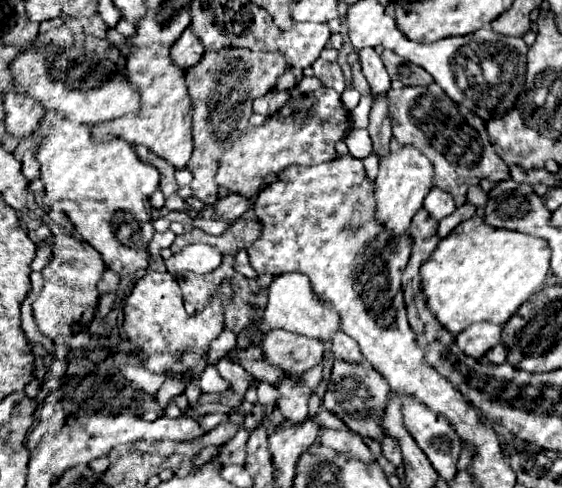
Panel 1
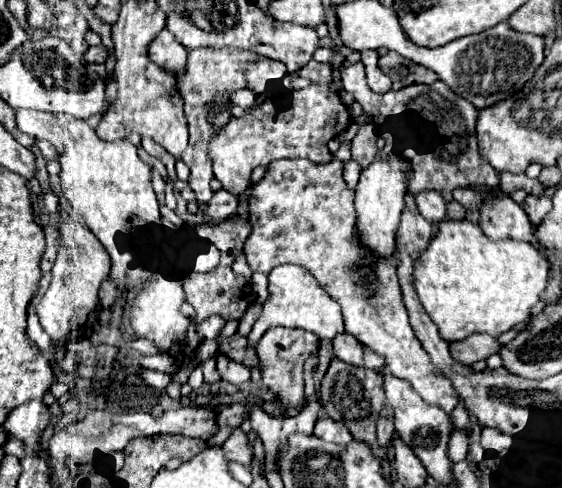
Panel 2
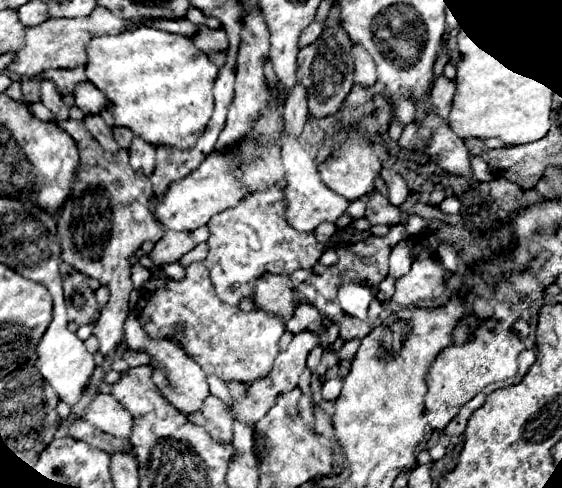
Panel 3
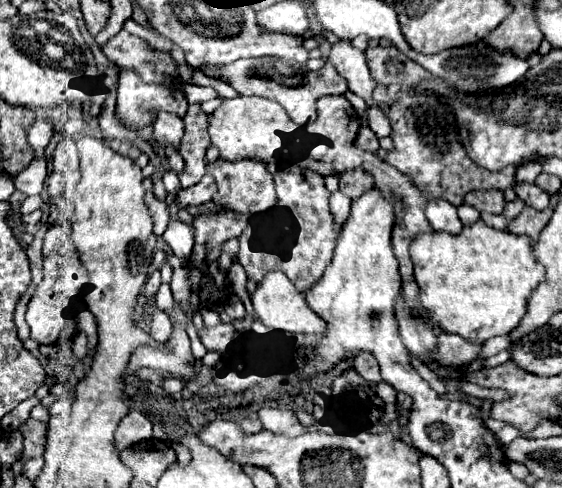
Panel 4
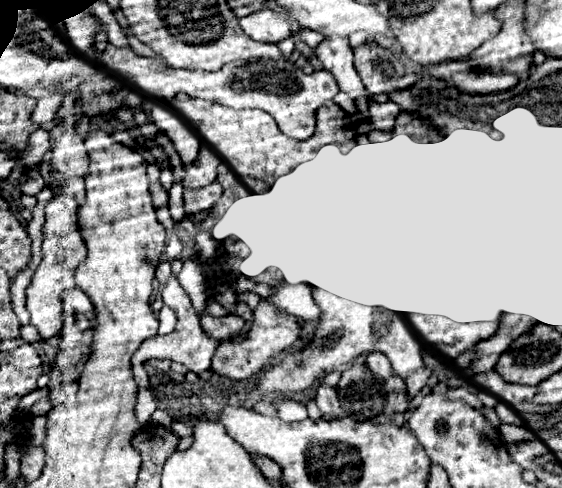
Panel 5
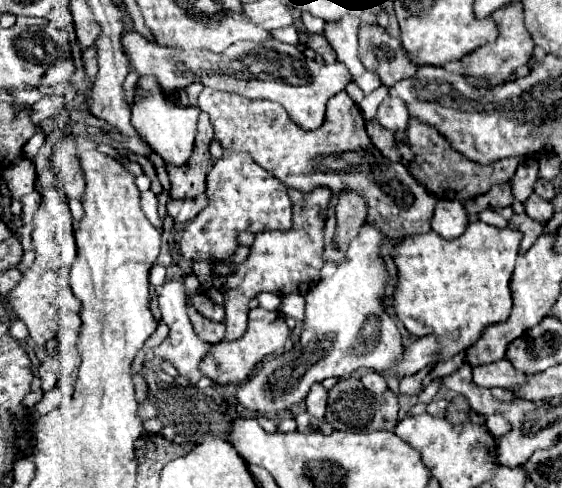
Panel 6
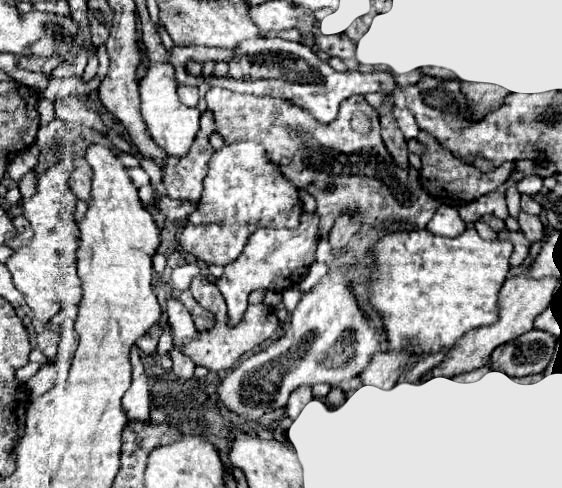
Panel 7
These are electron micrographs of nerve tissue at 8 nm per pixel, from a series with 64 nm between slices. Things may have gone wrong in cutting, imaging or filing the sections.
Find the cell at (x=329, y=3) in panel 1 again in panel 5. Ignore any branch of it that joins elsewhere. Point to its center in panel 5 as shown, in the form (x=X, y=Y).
(x=265, y=25)

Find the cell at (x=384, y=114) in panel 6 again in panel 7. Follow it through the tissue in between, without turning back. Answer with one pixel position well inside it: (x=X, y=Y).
(x=406, y=121)

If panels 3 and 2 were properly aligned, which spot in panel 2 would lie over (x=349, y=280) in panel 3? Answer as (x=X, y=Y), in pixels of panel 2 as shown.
(x=209, y=264)

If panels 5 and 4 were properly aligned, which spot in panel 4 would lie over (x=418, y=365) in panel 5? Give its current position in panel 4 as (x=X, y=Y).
(x=413, y=376)

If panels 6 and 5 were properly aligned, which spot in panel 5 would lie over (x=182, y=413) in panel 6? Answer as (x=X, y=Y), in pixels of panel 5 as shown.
(x=188, y=407)

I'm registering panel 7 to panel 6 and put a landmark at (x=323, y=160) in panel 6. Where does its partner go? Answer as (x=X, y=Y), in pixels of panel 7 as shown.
(x=334, y=158)

